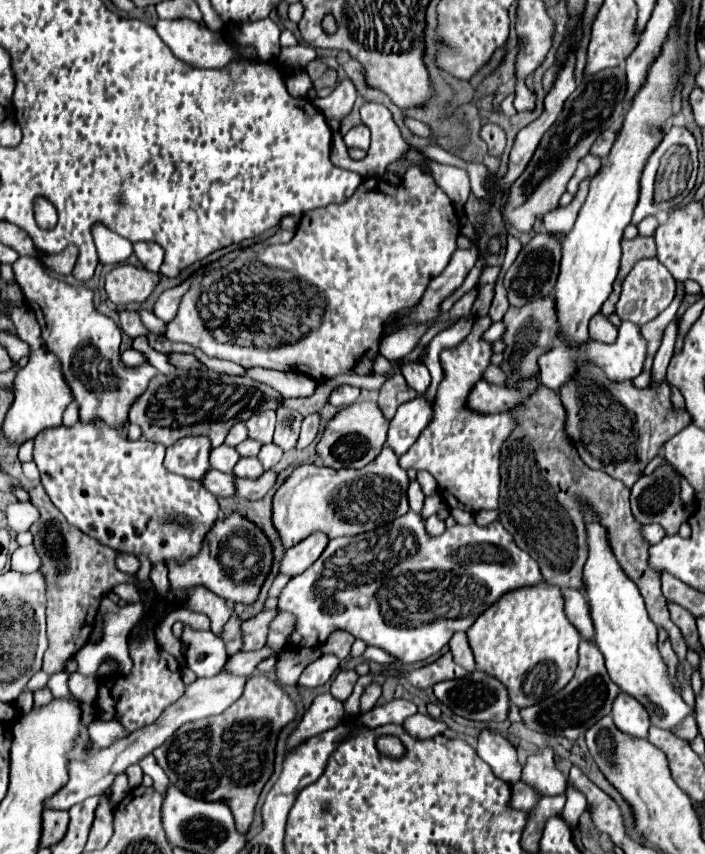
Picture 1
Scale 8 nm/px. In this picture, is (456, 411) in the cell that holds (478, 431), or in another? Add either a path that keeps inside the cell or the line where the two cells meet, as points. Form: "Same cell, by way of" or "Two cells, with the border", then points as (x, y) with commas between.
Same cell, by way of (470, 418)

